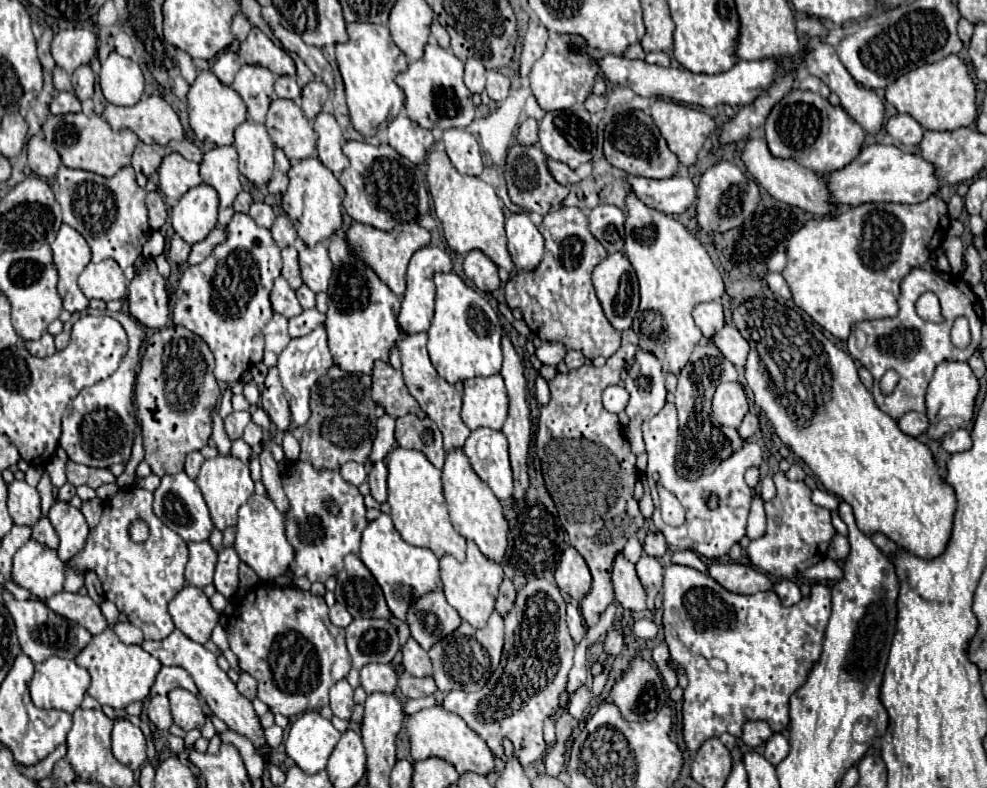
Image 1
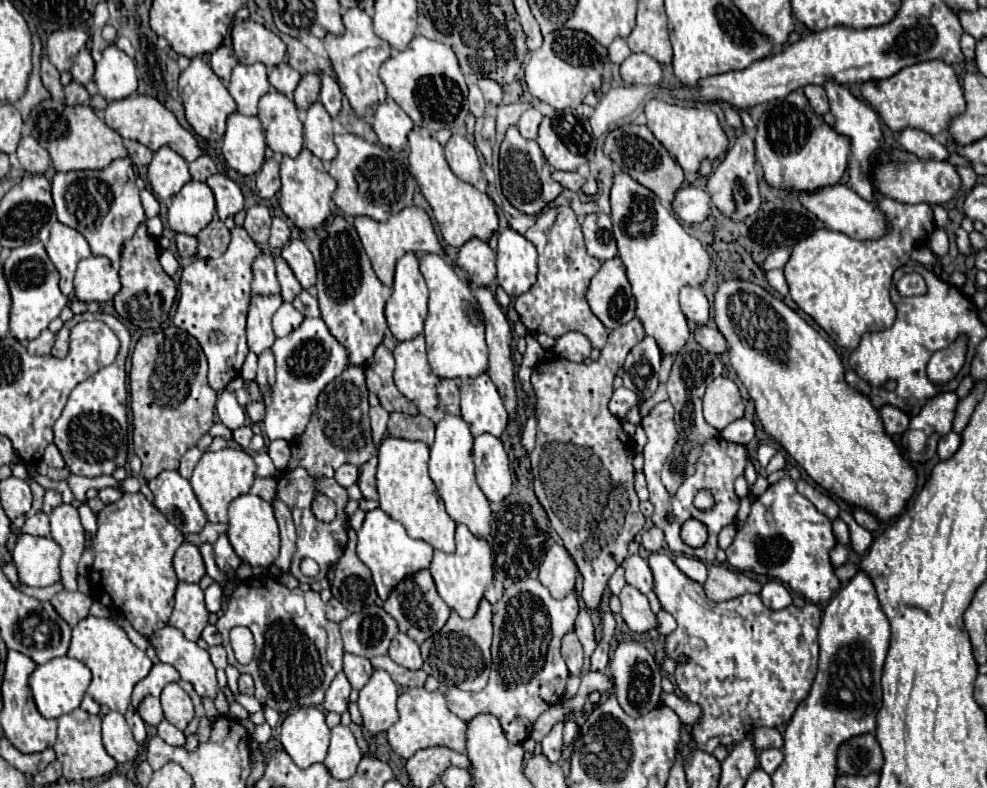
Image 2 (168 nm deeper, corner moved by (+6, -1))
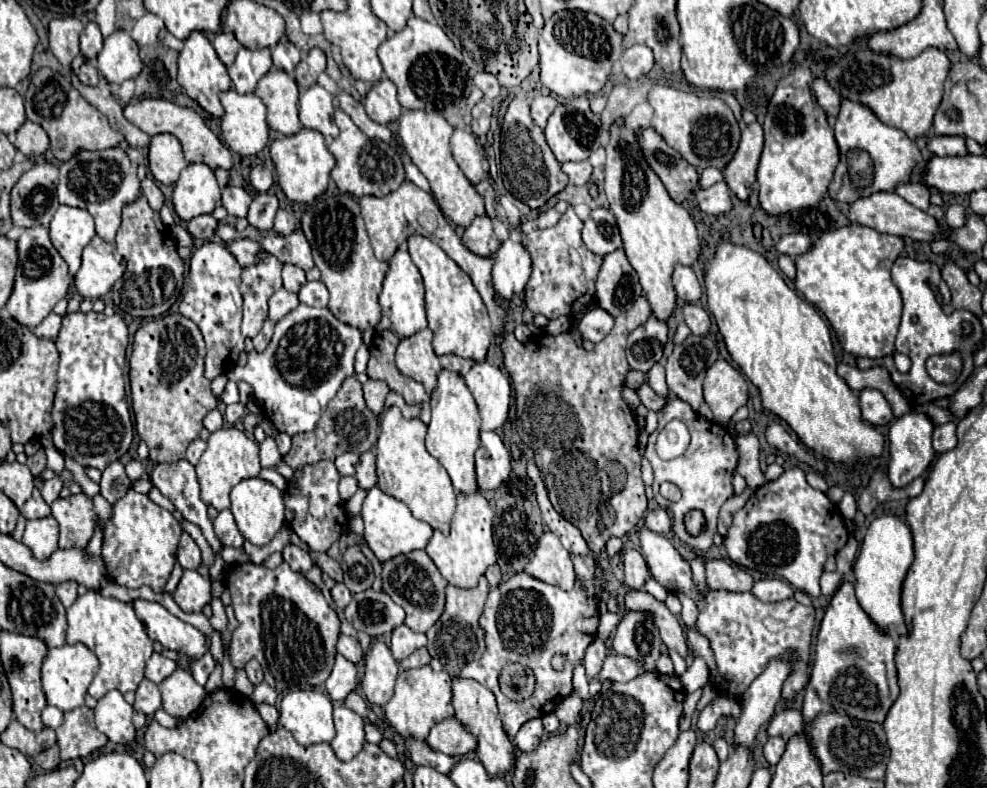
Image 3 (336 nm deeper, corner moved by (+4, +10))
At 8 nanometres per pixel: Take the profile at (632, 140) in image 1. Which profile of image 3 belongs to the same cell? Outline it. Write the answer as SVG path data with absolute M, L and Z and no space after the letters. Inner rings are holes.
M641 128L637 132L637 144L643 158L653 168L653 172L665 184L669 196L675 202L683 202L693 190L699 188L697 170L679 156L653 128Z

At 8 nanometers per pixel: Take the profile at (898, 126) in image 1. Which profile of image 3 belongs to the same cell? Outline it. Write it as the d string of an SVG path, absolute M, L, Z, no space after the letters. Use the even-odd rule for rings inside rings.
M929 136L927 148L937 156L965 156L965 138L961 136Z

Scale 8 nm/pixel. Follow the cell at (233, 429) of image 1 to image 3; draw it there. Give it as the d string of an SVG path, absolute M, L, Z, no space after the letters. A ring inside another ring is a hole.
M233 380L227 382L227 386L225 386L223 394L221 394L221 400L223 400L225 404L237 404L237 402L239 402L239 388L237 388L237 382L233 382Z

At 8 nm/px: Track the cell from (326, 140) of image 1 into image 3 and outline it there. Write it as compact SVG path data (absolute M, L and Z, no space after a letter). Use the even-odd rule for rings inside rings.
M313 84L299 98L299 120L305 128L321 132L327 144L339 134L333 122L333 96L319 84Z

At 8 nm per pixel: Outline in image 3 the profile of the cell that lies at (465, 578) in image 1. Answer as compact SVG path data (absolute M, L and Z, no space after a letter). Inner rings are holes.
M471 494L471 496L457 496L457 510L451 520L451 534L443 536L441 532L433 532L433 538L429 540L425 552L435 562L439 572L445 576L445 580L455 588L475 588L479 578L485 574L489 566L497 562L497 548L493 544L493 516L489 502L485 496Z

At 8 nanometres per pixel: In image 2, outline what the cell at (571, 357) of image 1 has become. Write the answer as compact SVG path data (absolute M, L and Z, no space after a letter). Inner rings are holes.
M565 333L563 337L557 339L555 343L555 353L569 359L569 361L577 361L581 363L583 359L587 359L591 355L591 343L585 335L581 333Z

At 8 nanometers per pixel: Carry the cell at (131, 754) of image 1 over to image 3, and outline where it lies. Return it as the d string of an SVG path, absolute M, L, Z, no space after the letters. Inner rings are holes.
M119 690L107 692L95 706L97 728L113 744L129 744L135 738L135 726L131 722L133 706L125 702Z

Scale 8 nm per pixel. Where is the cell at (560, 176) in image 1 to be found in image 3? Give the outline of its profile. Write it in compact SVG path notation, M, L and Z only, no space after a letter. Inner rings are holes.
M583 160L583 162L567 162L567 164L561 164L561 168L569 176L569 182L571 184L583 186L591 178L591 164L589 164L589 160Z

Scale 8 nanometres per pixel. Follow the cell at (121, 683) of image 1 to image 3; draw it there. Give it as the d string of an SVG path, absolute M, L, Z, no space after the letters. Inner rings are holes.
M89 590L85 596L79 596L67 610L67 622L67 644L81 642L99 658L99 672L89 686L89 694L93 698L99 700L109 690L119 690L121 694L137 690L139 682L143 680L143 668L153 654L153 646L131 604L105 598Z

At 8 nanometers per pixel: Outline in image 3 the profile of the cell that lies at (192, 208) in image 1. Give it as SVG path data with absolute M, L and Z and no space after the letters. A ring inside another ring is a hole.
M189 164L173 190L173 208L181 220L209 214L221 202L221 190L215 174L205 164Z

